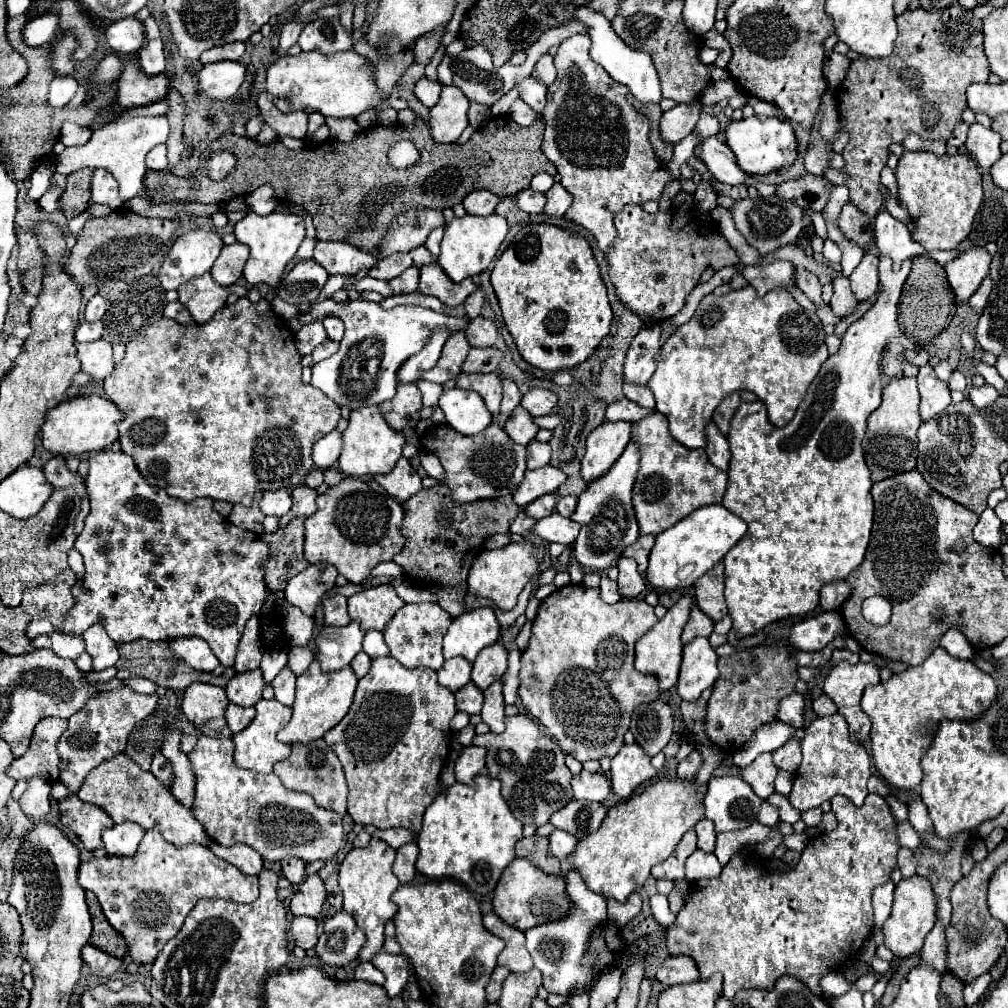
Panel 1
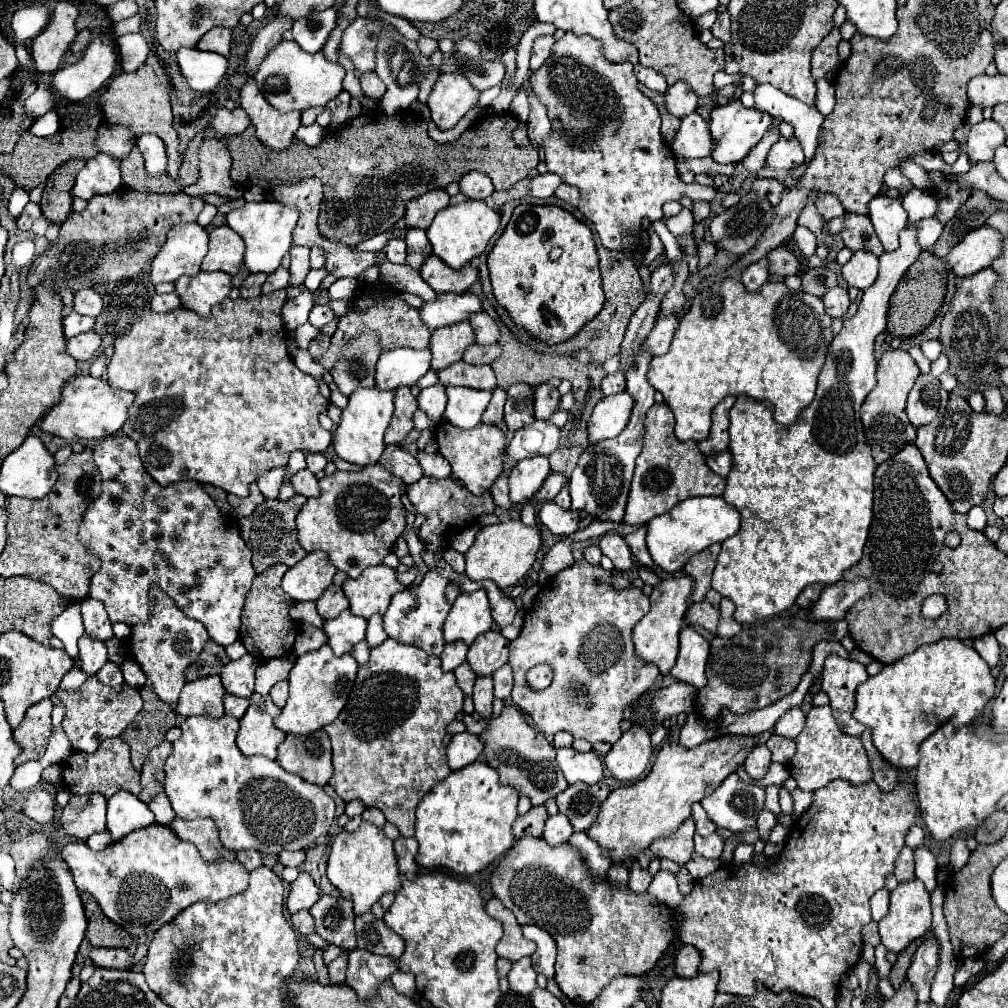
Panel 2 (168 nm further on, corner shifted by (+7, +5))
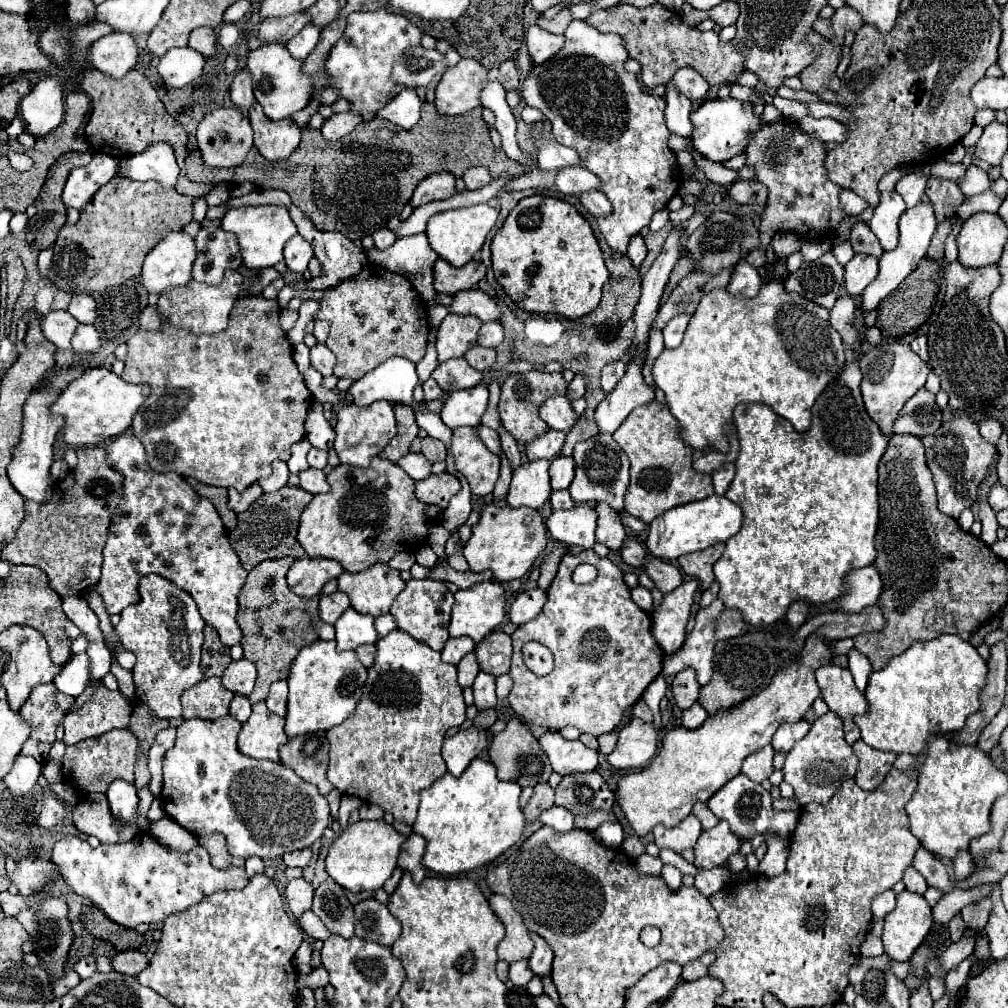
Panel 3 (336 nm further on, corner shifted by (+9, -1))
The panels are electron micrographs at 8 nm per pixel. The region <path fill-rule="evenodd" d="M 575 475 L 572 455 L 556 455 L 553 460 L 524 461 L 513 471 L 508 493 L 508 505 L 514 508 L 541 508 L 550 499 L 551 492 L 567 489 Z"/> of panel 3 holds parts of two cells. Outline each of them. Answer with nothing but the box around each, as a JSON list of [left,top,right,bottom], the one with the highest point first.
[[549,455,575,491],[504,460,553,508]]

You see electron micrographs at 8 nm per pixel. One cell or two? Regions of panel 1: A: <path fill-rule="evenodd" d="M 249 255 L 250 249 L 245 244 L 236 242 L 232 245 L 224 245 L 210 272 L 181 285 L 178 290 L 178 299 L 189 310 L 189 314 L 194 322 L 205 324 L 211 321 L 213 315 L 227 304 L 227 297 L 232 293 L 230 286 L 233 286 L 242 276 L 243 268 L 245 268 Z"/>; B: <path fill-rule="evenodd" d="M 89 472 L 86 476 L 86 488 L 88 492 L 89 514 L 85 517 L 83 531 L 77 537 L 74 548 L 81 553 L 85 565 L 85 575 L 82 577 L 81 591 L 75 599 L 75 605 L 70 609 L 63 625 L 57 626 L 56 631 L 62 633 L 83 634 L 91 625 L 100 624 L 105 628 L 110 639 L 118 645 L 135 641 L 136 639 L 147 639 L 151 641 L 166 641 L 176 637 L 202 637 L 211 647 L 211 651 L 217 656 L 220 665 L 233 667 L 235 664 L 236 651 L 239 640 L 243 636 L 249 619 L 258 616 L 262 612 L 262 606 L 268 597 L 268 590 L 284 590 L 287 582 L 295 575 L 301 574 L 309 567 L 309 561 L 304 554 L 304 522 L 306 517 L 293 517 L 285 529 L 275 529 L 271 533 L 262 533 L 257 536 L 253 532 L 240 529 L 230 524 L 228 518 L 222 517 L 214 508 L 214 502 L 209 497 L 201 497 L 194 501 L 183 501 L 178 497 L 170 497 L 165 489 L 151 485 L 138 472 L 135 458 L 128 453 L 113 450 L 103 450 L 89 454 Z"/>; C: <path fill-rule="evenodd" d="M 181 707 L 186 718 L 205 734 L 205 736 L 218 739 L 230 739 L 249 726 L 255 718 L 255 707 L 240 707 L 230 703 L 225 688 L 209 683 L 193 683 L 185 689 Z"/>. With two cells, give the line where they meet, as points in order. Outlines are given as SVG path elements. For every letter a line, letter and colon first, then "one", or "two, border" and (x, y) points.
A: two, border (210, 271), (212, 278), (219, 284), (229, 286)
B: two, border (259, 538), (268, 545), (268, 553), (263, 561), (263, 577), (265, 586), (268, 589)
C: two, border (229, 701), (226, 705), (224, 716), (232, 735)

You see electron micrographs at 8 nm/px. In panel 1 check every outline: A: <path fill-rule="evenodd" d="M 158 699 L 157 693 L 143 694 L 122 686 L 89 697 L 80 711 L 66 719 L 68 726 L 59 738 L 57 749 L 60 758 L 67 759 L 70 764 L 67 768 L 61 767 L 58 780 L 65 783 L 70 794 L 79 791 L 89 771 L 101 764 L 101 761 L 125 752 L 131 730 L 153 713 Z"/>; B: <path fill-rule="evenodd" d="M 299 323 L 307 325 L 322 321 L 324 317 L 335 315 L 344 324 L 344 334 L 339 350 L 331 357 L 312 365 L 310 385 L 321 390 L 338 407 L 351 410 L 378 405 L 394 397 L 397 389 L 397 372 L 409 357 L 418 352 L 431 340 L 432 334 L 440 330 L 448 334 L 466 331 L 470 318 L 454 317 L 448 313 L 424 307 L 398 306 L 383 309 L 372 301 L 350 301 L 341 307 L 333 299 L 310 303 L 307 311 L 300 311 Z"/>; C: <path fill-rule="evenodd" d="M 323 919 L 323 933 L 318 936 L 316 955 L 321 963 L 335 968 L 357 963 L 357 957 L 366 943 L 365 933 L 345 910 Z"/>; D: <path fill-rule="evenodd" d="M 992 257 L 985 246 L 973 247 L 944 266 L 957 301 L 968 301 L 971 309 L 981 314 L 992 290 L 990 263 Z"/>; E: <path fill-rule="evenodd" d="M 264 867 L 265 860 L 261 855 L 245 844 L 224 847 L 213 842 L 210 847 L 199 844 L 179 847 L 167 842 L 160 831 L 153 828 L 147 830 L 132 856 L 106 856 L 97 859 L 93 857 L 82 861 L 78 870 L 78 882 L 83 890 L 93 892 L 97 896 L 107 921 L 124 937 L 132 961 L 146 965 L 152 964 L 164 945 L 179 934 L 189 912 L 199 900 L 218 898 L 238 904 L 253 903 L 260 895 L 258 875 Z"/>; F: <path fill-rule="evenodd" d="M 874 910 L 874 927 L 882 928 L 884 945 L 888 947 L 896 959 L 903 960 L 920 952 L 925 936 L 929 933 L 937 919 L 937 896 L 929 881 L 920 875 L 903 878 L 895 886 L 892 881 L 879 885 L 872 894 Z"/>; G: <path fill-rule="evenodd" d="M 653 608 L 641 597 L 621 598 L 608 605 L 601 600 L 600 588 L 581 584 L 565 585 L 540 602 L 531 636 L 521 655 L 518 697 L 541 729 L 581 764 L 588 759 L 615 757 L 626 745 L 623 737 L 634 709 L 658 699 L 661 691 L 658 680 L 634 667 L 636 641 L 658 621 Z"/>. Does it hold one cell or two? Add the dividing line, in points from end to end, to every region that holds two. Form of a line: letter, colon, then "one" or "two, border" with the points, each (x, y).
A: one
B: one
C: one
D: two, border (987, 276), (980, 282), (968, 300)
E: two, border (210, 847), (217, 856), (227, 860), (241, 871), (257, 876)
F: two, border (895, 886), (891, 910), (884, 920), (882, 928)
G: one

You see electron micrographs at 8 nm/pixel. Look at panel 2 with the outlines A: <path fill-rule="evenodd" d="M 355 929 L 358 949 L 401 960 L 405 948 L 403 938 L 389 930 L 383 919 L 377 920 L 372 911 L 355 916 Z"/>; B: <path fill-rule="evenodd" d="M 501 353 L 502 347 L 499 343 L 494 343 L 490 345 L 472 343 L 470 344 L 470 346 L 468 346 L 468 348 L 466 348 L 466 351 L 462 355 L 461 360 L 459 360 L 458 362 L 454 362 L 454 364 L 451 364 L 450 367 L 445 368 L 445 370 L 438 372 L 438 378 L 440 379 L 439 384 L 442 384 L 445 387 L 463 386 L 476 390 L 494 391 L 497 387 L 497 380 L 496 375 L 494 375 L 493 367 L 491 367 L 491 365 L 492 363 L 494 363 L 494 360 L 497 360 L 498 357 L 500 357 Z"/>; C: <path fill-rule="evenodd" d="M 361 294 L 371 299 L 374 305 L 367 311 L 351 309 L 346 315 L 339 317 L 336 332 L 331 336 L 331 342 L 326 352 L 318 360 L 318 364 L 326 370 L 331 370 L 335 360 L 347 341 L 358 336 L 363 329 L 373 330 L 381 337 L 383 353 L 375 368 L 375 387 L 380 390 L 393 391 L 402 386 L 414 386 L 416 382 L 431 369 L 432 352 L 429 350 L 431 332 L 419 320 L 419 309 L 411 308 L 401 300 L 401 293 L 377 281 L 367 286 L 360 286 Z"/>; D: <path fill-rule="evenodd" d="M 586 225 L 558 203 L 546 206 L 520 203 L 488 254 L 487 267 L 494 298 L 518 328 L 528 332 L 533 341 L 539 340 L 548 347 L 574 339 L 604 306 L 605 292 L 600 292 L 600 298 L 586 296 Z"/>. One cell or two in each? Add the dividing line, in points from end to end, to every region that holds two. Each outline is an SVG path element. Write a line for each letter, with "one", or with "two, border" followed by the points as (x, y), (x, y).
A: one
B: two, border (461, 360), (470, 364), (490, 365)
C: two, border (428, 348), (400, 346), (383, 351)
D: one

